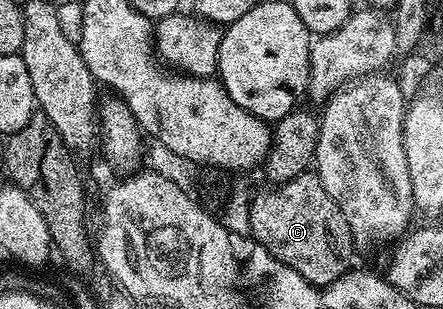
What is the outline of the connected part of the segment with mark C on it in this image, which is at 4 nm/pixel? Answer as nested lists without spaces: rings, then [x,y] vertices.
[[[311,170],[302,172],[272,192],[275,192],[272,196],[254,197],[250,201],[250,235],[265,246],[273,258],[282,260],[318,289],[341,279],[348,271],[350,264],[347,263],[353,253],[349,223],[333,198],[325,192],[316,173]]]

